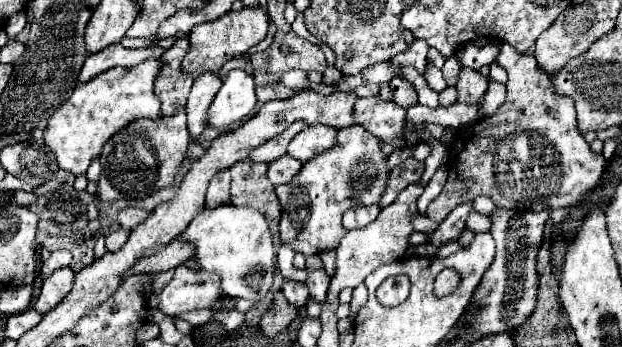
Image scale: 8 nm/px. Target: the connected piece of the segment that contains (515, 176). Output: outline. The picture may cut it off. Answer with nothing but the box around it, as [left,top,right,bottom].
[427,44,605,222]

